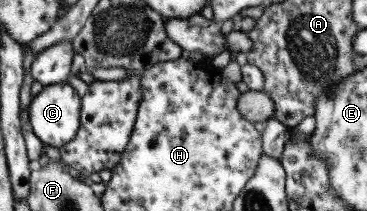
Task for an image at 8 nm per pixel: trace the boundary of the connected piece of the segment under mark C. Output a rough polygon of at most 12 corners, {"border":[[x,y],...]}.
{"border":[[67,83],[46,86],[29,106],[42,142],[66,146],[80,127],[81,98]]}

